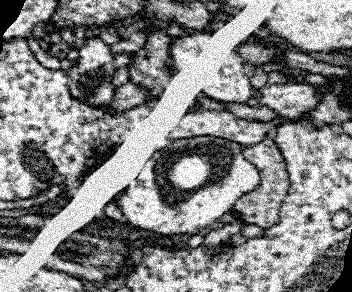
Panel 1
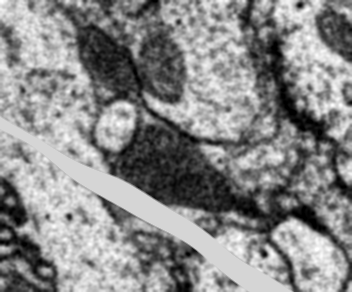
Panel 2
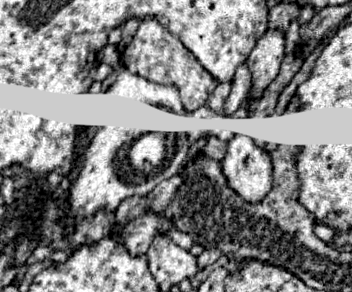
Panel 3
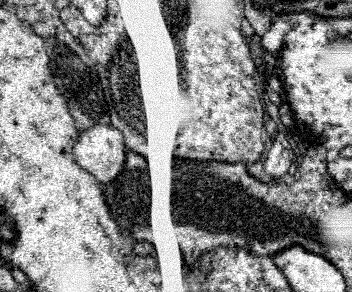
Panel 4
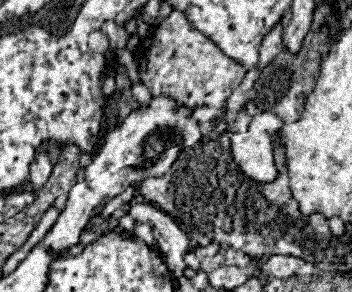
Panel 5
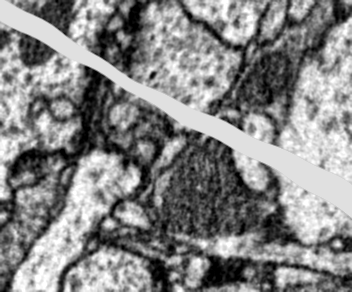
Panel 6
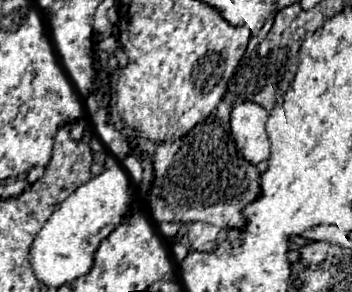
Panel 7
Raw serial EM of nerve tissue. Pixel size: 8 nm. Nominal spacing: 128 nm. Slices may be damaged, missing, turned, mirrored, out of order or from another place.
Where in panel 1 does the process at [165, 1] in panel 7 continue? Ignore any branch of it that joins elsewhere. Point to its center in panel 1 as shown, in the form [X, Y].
[259, 207]

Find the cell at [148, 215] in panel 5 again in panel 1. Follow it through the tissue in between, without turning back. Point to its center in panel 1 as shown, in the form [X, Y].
[88, 79]

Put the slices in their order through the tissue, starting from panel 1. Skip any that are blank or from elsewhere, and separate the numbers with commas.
1, 3, 5, 6, 7, 2, 4

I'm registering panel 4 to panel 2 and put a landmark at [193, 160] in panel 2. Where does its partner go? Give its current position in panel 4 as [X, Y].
[203, 176]

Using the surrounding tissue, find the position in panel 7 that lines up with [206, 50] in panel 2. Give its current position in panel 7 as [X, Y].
[165, 51]

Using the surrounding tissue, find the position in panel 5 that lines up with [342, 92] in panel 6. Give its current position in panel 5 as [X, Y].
[349, 92]

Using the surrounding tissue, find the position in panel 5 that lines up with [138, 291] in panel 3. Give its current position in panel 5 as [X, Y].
[152, 269]

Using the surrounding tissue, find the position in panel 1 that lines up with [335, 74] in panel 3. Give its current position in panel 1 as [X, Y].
[333, 35]

